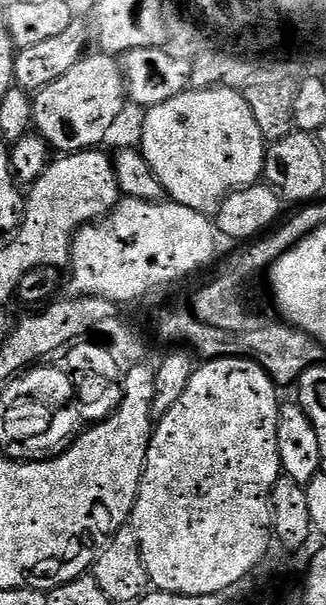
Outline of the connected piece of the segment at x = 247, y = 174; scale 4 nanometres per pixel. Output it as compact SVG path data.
M221 86L192 88L170 97L168 101L149 107L144 113L139 149L144 153L150 170L173 204L190 206L190 210L205 214L219 207L224 195L237 188L249 188L263 175L266 141L250 106L246 106L243 91Z

